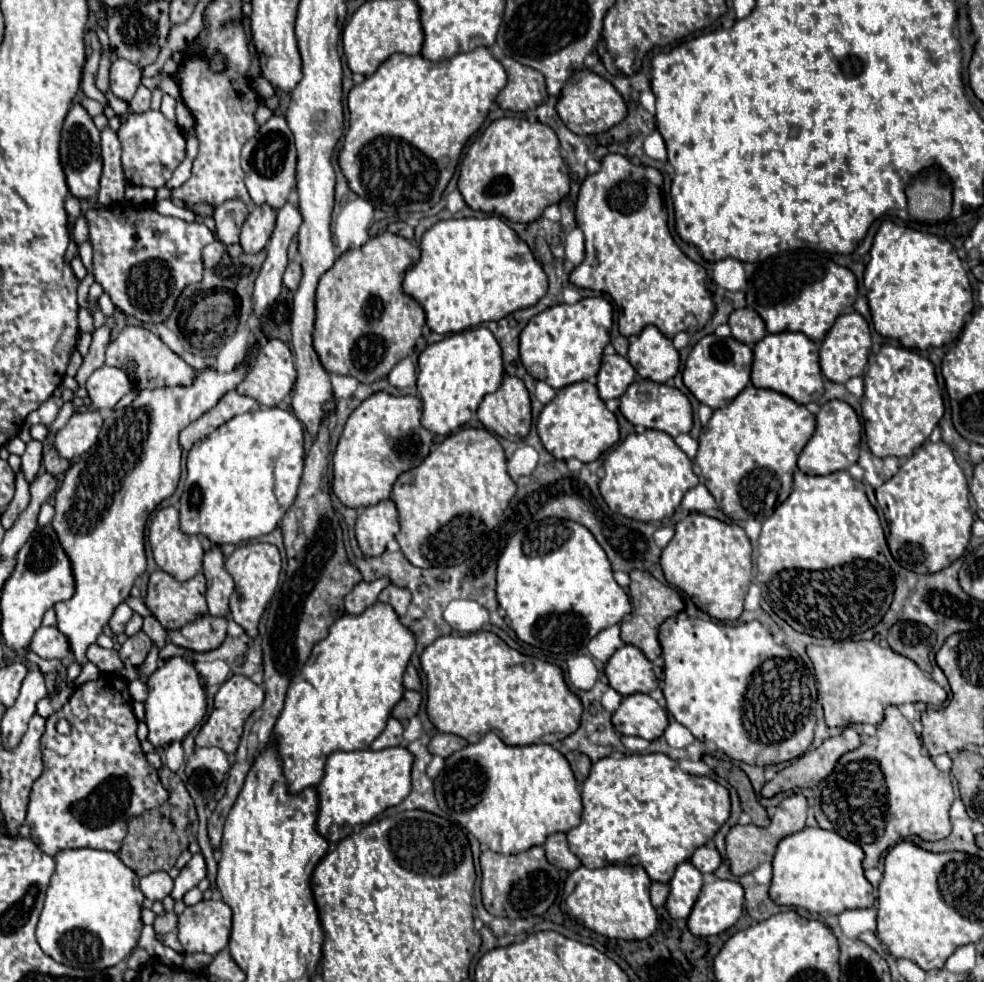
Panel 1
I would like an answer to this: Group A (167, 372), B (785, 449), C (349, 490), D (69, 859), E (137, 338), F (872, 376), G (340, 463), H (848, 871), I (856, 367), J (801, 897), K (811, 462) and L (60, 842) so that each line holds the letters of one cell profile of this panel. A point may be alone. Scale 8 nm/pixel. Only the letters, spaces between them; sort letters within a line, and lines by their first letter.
A E
B
C G
D
F
H J
I
K
L

